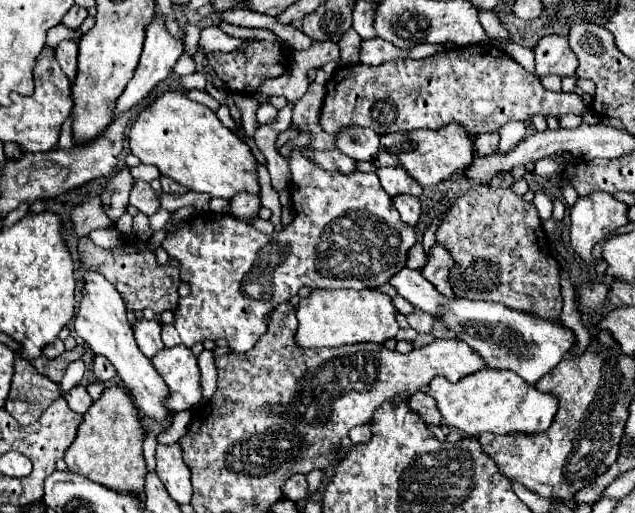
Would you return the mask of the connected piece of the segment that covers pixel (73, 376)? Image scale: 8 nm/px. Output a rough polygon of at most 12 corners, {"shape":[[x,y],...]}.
{"shape":[[84,360],[70,364],[62,382],[62,394],[66,394],[72,386],[80,384],[86,366]]}

